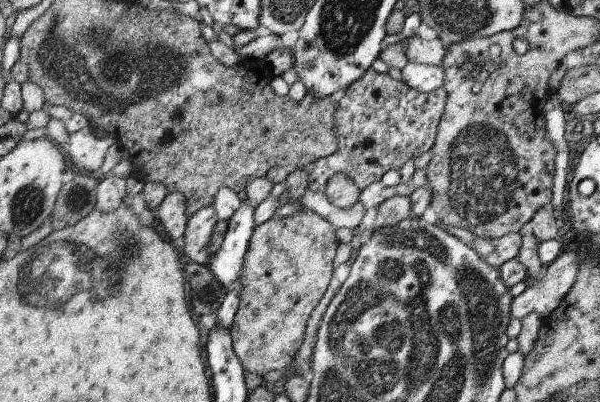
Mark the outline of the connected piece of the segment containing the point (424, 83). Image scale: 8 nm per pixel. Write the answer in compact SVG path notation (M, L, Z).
M407 62L402 71L402 80L405 85L421 93L429 93L444 85L445 72L443 65L428 66Z

